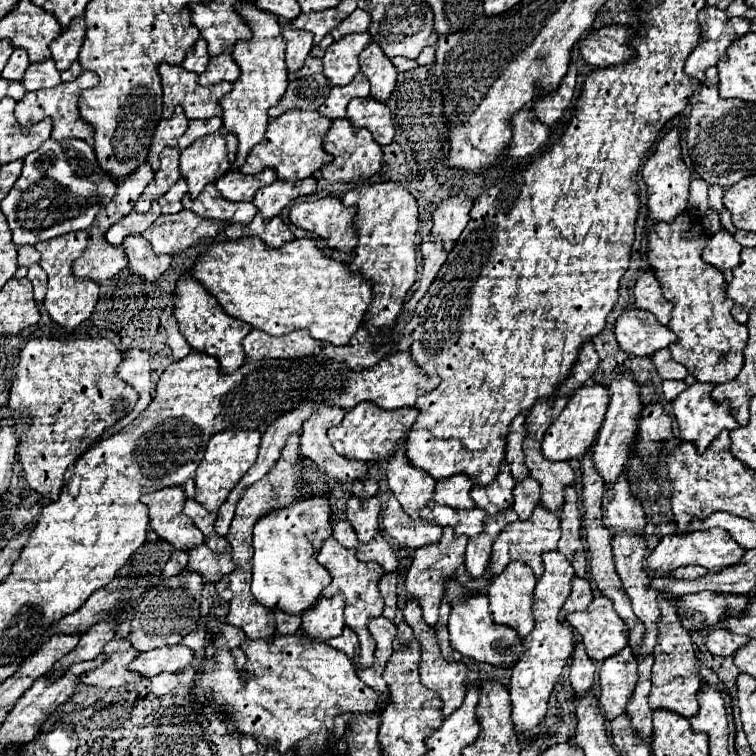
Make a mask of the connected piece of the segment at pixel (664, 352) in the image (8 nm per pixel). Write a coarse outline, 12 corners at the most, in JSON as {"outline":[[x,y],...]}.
{"outline":[[668,349],[652,361],[662,379],[684,379],[686,367],[676,363]]}

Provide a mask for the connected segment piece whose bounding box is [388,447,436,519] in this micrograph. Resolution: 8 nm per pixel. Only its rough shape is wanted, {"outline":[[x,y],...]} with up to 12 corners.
{"outline":[[400,447],[388,487],[412,519],[430,503],[436,481],[414,469]]}

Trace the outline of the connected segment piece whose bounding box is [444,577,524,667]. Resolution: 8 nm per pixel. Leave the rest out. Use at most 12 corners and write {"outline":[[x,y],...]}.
{"outline":[[446,579],[450,643],[462,655],[512,667],[514,629],[490,619],[486,595]]}

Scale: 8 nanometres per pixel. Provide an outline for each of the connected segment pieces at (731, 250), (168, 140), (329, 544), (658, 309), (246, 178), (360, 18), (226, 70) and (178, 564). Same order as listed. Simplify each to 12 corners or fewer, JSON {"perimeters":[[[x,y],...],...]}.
{"perimeters":[[[718,231],[702,253],[706,263],[728,271],[742,247],[732,233]],[[176,107],[162,119],[148,151],[152,171],[160,167],[160,151],[176,147],[188,129],[188,117]],[[334,537],[316,559],[332,575],[322,597],[342,593],[360,639],[356,671],[374,663],[368,621],[382,615],[378,563],[362,563]],[[652,271],[638,277],[634,299],[668,325],[674,305]],[[274,169],[258,175],[228,171],[216,189],[230,201],[252,201],[260,187],[274,183]],[[356,9],[338,27],[332,37],[368,31],[370,13]],[[232,49],[208,61],[198,83],[208,87],[220,81],[236,81],[240,69]],[[172,551],[164,567],[164,577],[186,569],[188,553]]]}

